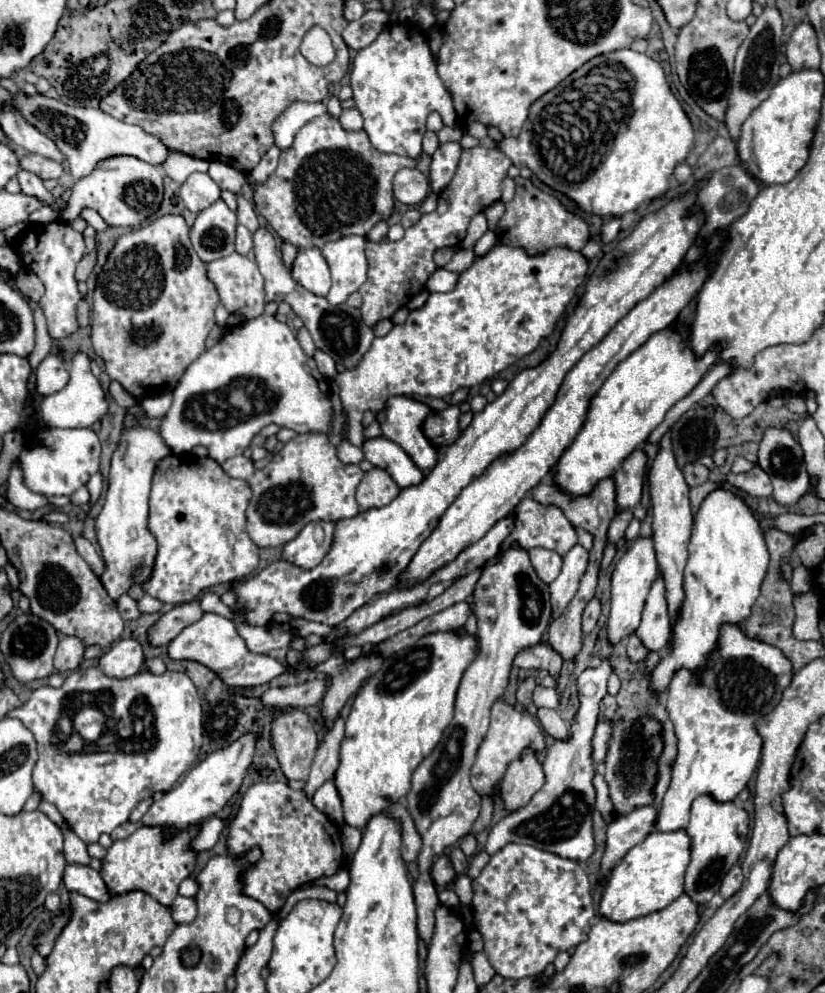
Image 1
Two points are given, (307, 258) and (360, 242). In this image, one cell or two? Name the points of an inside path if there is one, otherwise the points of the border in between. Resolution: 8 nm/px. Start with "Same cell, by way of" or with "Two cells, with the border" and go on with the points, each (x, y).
Two cells, with the border (321, 248), (322, 255), (326, 258), (326, 261), (328, 262), (328, 267), (331, 271), (331, 289), (328, 295), (326, 296)

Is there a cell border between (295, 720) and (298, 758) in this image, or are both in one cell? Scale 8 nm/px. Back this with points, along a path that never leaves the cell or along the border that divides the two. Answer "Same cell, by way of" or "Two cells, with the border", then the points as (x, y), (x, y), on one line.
Same cell, by way of (297, 737)

